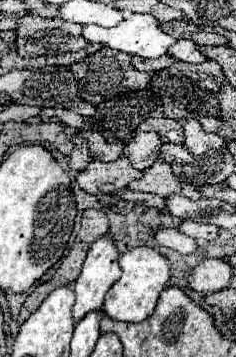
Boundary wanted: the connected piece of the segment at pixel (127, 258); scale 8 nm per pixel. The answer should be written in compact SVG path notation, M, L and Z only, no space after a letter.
M137 246L121 254L119 264L123 274L107 292L103 310L107 316L121 322L141 322L153 314L159 292L165 288L169 280L169 260L151 246Z

